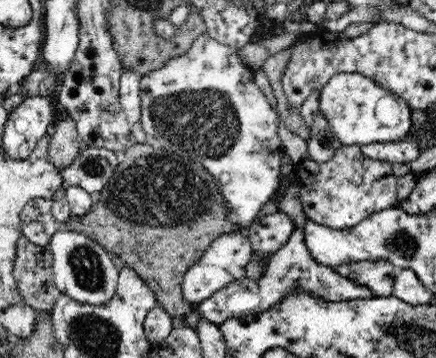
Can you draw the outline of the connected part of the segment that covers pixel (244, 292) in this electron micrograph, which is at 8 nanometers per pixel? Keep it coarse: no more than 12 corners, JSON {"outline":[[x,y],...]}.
{"outline":[[299,226],[244,278],[190,308],[179,323],[220,326],[279,305],[285,293],[323,301],[375,293],[321,265]]}

